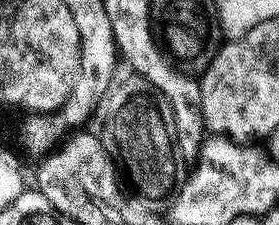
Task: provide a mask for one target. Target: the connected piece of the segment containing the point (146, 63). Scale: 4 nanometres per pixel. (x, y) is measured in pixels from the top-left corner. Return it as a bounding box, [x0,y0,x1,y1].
[115,29,205,163]

